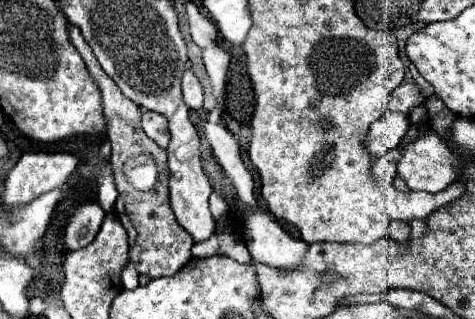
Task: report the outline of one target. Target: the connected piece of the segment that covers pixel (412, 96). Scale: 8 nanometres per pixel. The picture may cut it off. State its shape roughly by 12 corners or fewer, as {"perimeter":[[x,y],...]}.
{"perimeter":[[403,82],[391,92],[389,110],[409,114],[425,106],[417,84]]}

